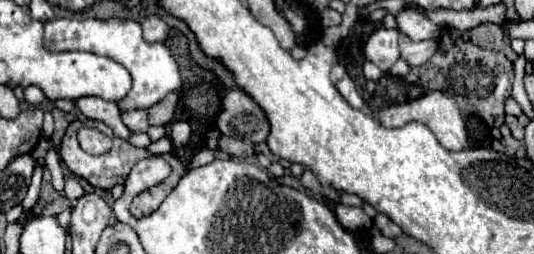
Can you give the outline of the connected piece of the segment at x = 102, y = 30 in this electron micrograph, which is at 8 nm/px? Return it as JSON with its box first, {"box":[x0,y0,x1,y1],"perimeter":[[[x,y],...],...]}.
{"box":[45,19,181,111],"perimeter":[[[53,19],[45,23],[45,49],[47,51],[91,51],[103,57],[109,57],[123,65],[131,79],[131,91],[119,101],[121,111],[131,109],[149,109],[159,103],[167,93],[181,89],[179,67],[171,55],[171,51],[163,43],[145,43],[141,35],[141,25],[135,21],[119,21],[119,19]]]}

